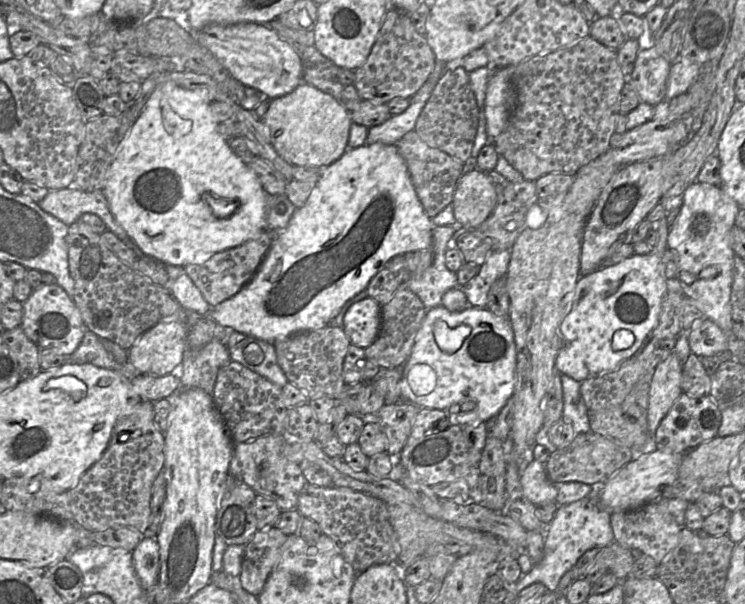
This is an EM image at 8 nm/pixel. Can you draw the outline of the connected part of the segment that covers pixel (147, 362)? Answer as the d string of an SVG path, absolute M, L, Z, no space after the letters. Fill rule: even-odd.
M188 318L187 323L159 322L138 338L128 351L128 360L142 375L169 375L182 365L188 332Z

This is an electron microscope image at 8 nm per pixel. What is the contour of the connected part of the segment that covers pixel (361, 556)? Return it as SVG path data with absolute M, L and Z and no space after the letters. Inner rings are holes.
M308 483L299 494L296 509L303 517L318 523L323 534L337 544L357 573L377 564L399 564L399 543L384 501L347 487L320 487Z

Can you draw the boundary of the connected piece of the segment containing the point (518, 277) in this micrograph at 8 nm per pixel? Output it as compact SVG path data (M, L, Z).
M612 149L598 156L575 174L571 188L552 201L538 201L545 221L539 227L525 228L517 237L510 249L510 261L506 272L509 293L509 320L514 333L517 352L516 382L513 392L514 415L511 439L516 446L520 460L524 459L525 451L535 444L536 435L543 427L543 399L555 373L556 357L562 347L562 338L558 326L569 313L574 298L576 284L582 276L580 273L580 255L583 230L587 219L595 207L603 189L615 173L622 167L612 158Z

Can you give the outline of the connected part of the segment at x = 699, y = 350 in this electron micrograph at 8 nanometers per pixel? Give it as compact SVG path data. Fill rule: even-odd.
M703 318L688 331L691 352L697 356L714 356L729 347L727 335L708 318Z

